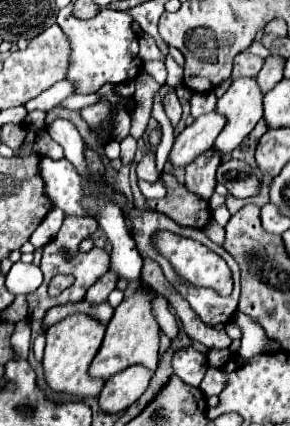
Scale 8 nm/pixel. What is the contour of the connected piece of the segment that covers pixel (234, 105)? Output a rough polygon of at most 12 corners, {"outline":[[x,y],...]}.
{"outline":[[255,77],[233,81],[215,111],[227,123],[215,139],[229,157],[263,117]]}

